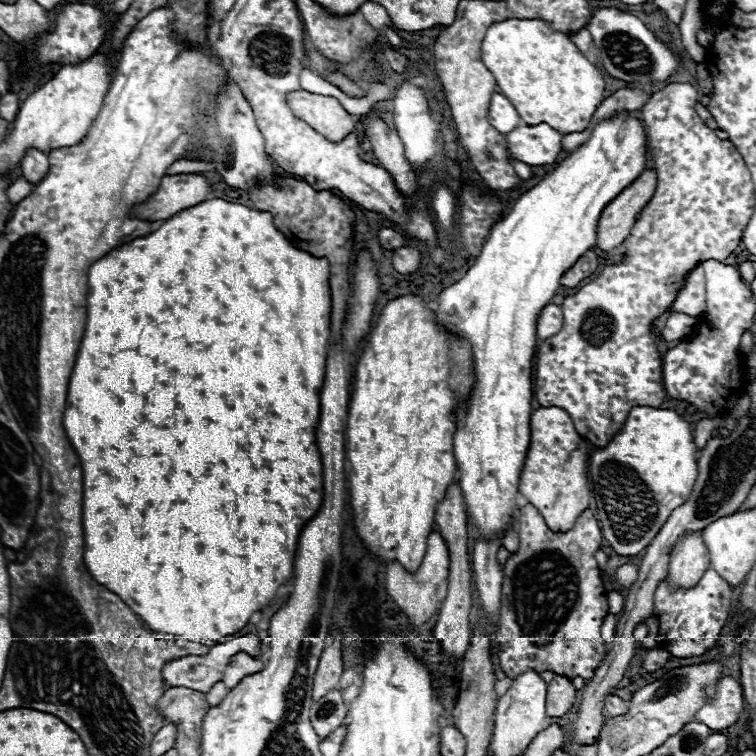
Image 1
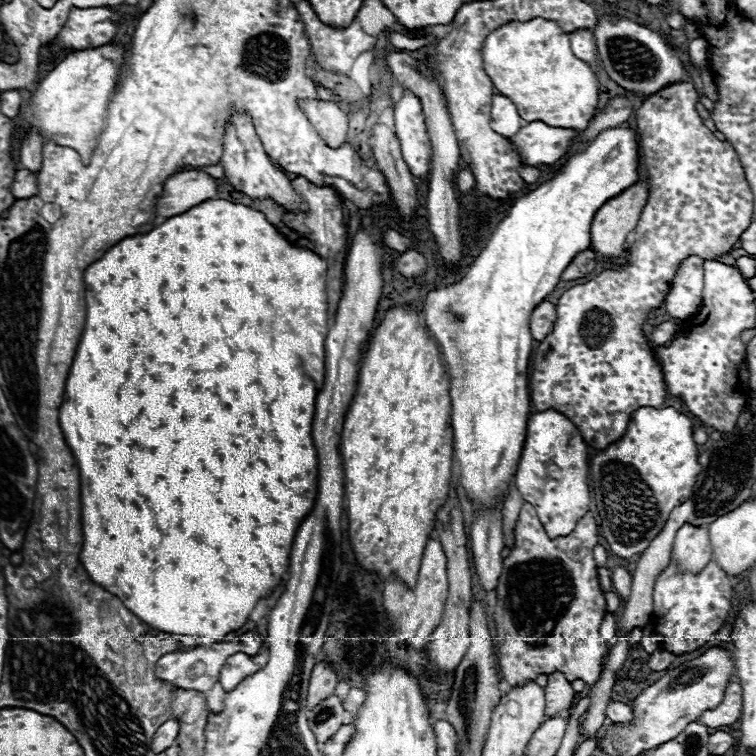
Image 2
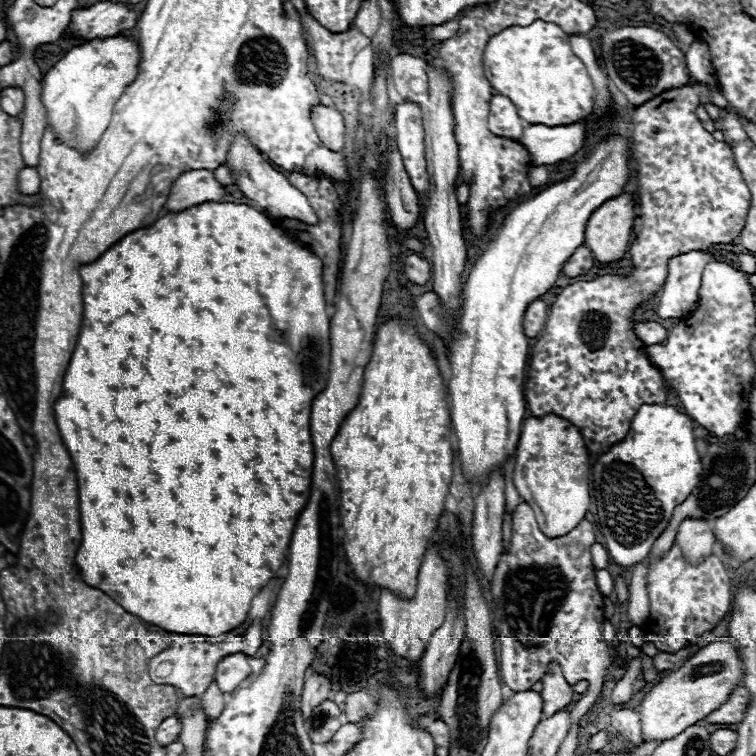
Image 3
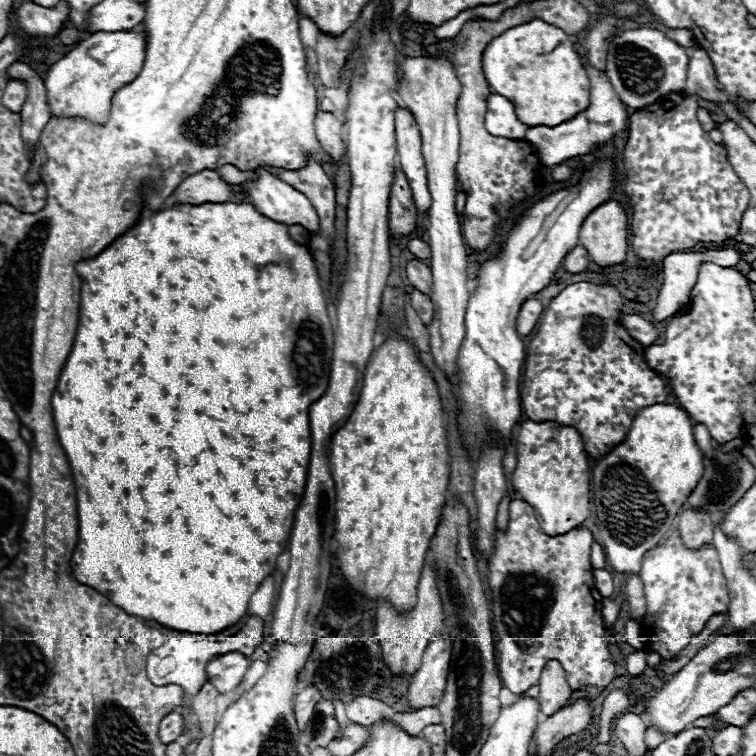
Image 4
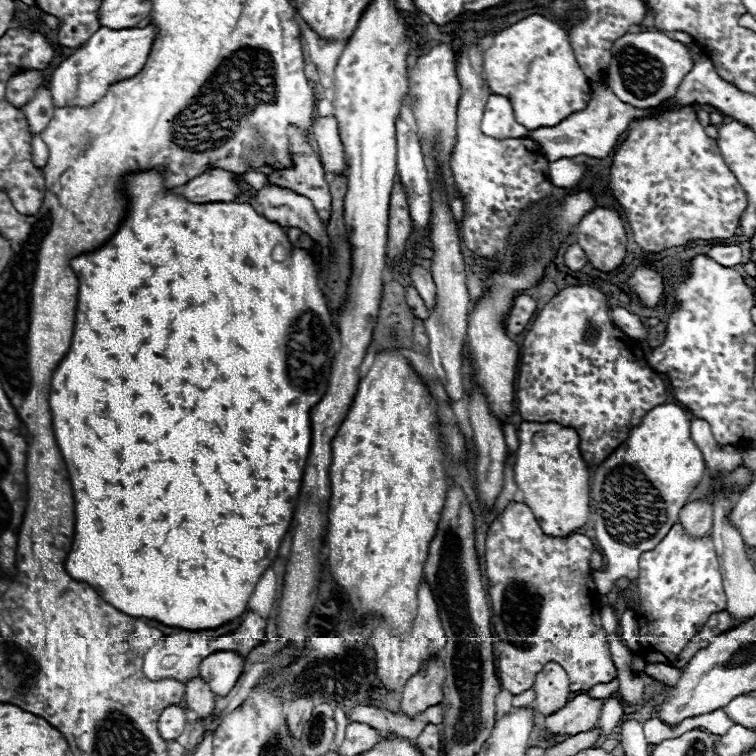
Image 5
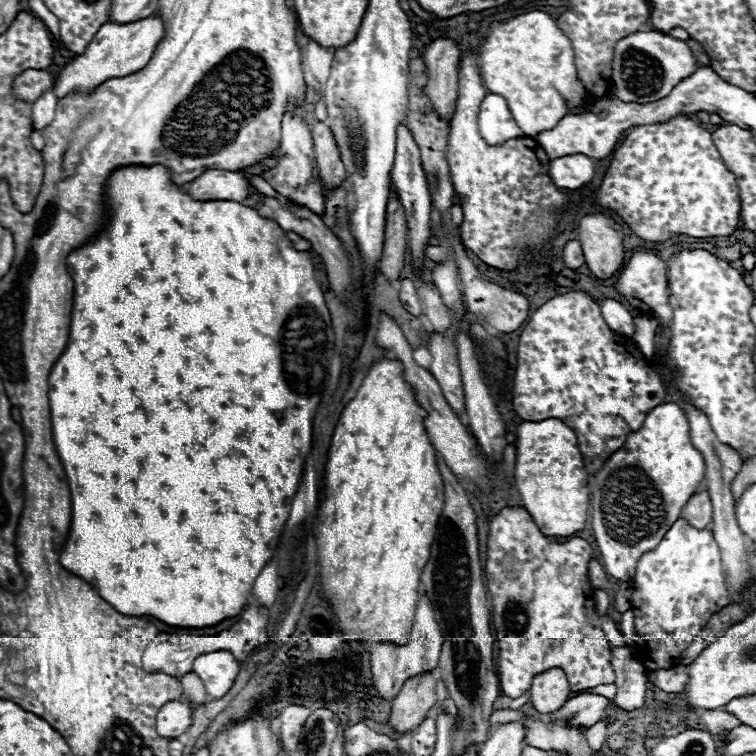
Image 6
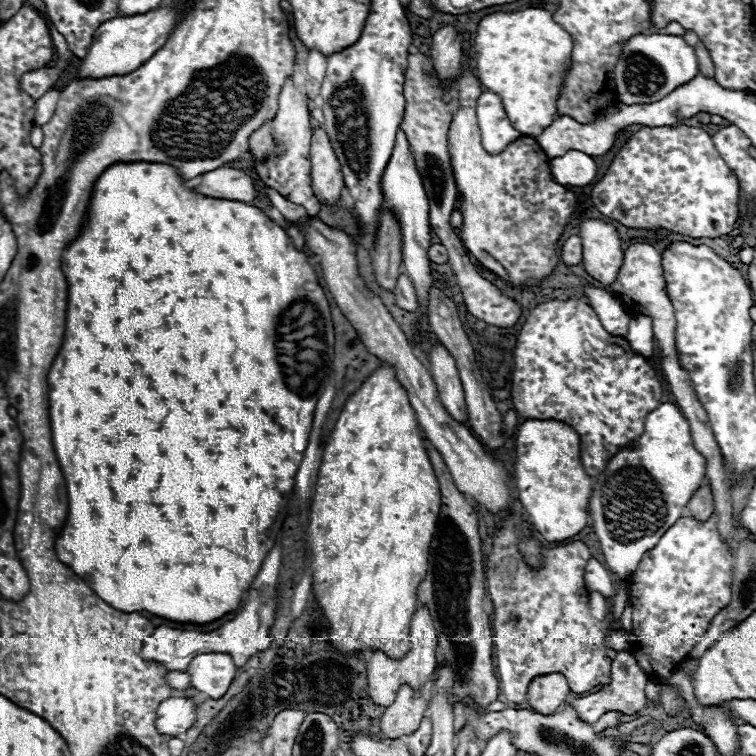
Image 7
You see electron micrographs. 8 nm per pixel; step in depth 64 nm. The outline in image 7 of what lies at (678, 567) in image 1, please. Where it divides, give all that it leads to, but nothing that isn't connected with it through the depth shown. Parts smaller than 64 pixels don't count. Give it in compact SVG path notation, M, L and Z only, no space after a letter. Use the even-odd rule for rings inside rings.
M702 484L698 492L692 496L692 500L686 504L688 516L694 516L698 520L706 520L714 512L714 496L710 484Z

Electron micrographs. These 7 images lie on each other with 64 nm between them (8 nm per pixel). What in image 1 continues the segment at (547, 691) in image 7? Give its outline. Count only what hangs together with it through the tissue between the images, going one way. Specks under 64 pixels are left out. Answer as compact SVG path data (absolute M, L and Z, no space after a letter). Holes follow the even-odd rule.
M554 676L548 684L546 692L546 714L548 716L564 716L576 704L576 688L566 676Z

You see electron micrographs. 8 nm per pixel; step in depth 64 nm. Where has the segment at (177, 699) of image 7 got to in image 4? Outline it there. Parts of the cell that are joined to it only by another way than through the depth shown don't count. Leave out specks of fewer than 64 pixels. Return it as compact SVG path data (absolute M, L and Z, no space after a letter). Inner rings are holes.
M172 710L170 714L166 714L166 716L160 720L158 736L160 736L160 740L162 740L164 744L174 742L182 732L184 732L184 716L182 716L178 710Z

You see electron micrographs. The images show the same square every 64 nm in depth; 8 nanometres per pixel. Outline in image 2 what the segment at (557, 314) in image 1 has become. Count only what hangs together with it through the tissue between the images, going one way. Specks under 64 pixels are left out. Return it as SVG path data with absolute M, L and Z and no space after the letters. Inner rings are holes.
M540 302L532 314L530 314L530 334L534 340L542 340L550 330L552 330L552 324L556 320L556 310L554 310L554 304L550 302Z

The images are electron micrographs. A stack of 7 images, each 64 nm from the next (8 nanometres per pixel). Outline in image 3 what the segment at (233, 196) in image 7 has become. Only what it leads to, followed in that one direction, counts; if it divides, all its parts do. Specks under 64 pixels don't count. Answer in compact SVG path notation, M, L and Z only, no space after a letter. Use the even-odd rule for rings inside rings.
M190 170L174 182L164 208L180 212L202 202L222 202L222 198L224 186L214 178L212 170Z

